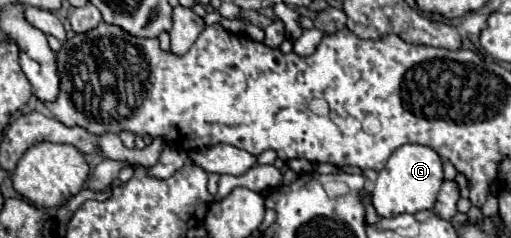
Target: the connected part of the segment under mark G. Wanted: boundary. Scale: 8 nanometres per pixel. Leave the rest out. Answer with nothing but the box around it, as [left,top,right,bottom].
[372,145,442,217]

